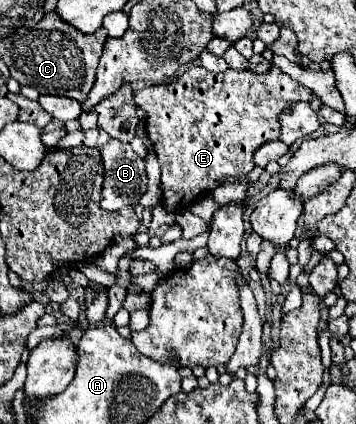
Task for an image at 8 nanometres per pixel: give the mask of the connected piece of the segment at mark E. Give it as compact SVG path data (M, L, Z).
M190 66L176 82L148 86L134 92L134 102L146 110L146 132L162 168L164 208L168 212L182 212L198 196L212 192L230 176L246 176L252 170L254 152L278 136L278 112L290 108L300 100L310 100L312 90L304 88L276 66L268 74L254 74L252 70L232 70L212 74L202 66Z

